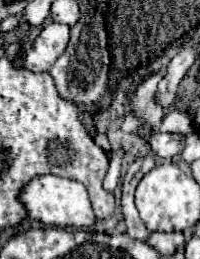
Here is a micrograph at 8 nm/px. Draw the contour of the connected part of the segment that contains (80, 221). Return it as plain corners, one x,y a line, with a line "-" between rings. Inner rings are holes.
43,175
35,177
29,185
21,189
19,199
25,203
29,217
37,219
45,225
55,225
55,227
75,227
75,229
89,229
97,223
95,213
91,209
91,201
87,195
87,189
73,179
63,179
55,175

